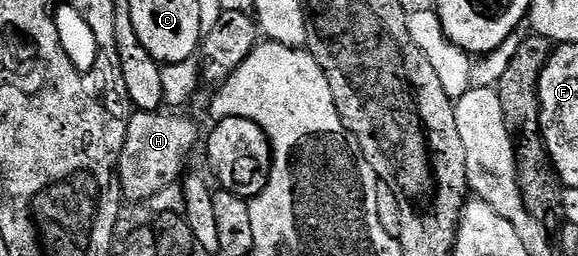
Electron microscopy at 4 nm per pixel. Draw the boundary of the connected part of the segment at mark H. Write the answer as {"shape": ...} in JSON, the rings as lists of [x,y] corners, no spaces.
{"shape":[[[137,110],[133,115],[128,115],[127,136],[117,165],[121,197],[126,203],[147,204],[151,196],[174,185],[186,173],[185,161],[197,146],[197,126],[191,119],[180,118],[177,114],[180,113]]]}

